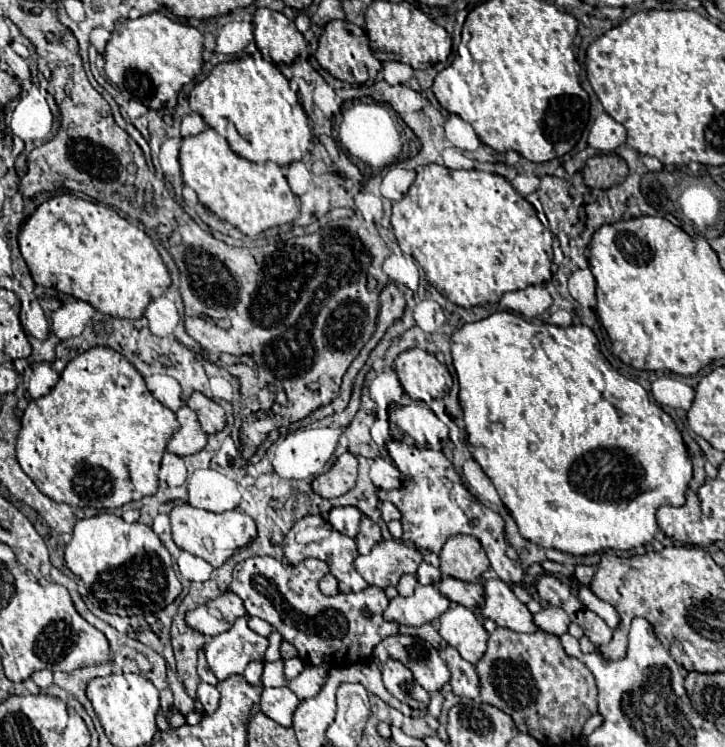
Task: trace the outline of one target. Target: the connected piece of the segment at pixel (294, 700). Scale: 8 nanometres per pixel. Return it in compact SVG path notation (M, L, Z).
M266 687L260 697L262 713L282 727L292 727L292 715L300 699L290 687Z

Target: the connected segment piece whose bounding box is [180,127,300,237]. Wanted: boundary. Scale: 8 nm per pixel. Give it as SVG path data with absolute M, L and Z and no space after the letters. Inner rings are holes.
M210 127L198 135L182 139L180 167L184 183L196 191L198 201L248 237L256 237L270 227L292 223L300 217L298 197L292 193L280 165L272 161L252 163L236 155L228 147L228 141Z

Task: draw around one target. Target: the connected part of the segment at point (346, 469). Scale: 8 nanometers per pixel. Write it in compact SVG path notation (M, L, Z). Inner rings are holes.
M344 453L336 459L330 471L318 475L312 481L312 489L320 497L334 499L348 493L356 485L356 479L358 479L358 461L352 453Z

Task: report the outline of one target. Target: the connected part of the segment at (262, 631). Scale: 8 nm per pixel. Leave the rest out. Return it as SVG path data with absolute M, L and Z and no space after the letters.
M250 617L248 619L248 626L252 631L256 631L258 635L262 635L262 637L270 637L272 631L274 631L274 627L270 623L266 623L266 621L258 617Z

